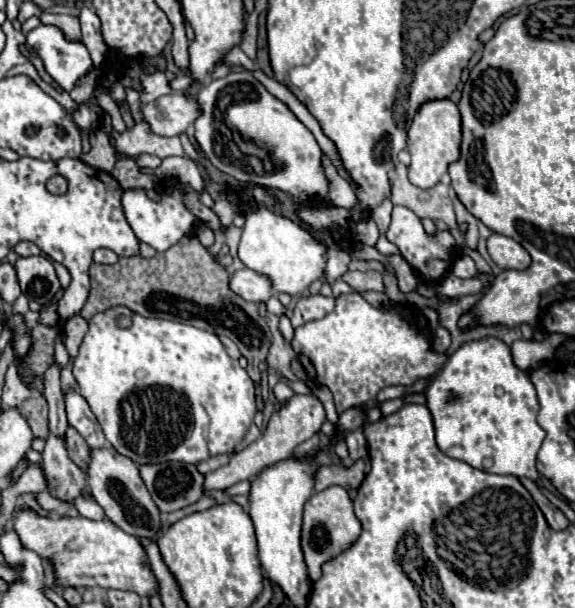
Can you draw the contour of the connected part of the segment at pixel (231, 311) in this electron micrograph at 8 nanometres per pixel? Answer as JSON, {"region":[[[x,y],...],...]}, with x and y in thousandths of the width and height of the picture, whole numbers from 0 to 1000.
{"region":[[[320,388],[289,414],[275,414],[264,424],[230,421],[209,424],[202,434],[157,438],[160,477],[139,520],[157,526],[163,516],[198,503],[219,503],[230,513],[257,523],[313,526],[337,539],[397,553],[421,576],[431,592],[428,612],[442,628],[452,628],[449,599],[463,595],[473,569],[473,549],[463,526],[449,516],[442,497],[428,497],[397,474],[397,447],[365,421],[341,388]]]}

